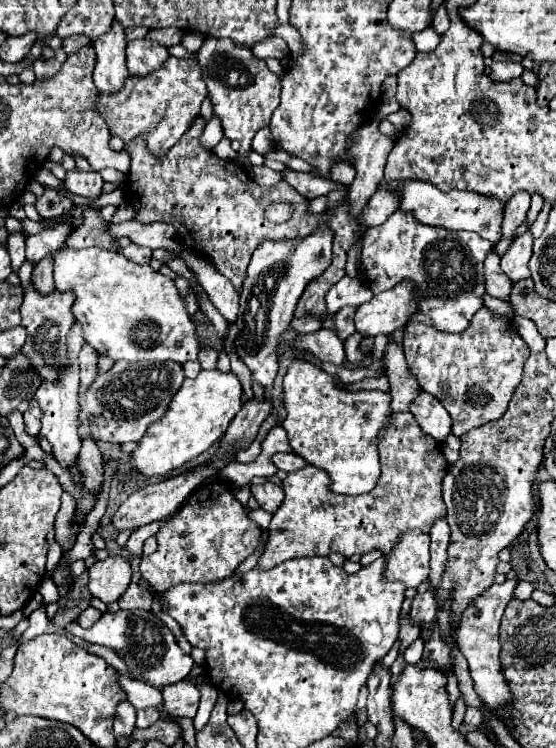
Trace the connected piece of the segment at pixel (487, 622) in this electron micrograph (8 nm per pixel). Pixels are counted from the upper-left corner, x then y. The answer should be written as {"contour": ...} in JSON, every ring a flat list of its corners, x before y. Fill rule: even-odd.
{"contour":[[505,581,501,585,491,585,483,595,479,595,459,617,457,621,457,629,455,629,455,641,459,651,465,655,465,659,469,661,469,669,471,669,471,677,473,677,473,687,475,693,479,695,479,699,495,713,499,715,501,705,509,705,511,697,505,685,505,679,501,677,501,663,499,663,499,621,503,617,505,605,509,603,513,589,515,589,517,581]]}

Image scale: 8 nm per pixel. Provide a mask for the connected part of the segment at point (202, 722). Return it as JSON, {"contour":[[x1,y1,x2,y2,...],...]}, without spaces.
{"contour":[[203,684,198,686,200,691,200,703,196,716,193,719,193,725,196,731,204,728,209,720,212,709,218,698,218,690,210,684]]}

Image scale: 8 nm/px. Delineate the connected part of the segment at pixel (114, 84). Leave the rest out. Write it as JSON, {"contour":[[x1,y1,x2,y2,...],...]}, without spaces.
{"contour":[[113,21,111,29,93,41,93,49,97,51,93,81,99,91,117,91,129,77,125,67,125,47,125,29,119,21]]}

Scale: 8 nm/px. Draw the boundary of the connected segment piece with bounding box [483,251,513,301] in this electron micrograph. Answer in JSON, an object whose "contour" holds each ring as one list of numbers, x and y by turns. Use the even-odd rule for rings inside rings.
{"contour":[[489,251,489,255,485,257,485,291,497,299,507,299,511,293,511,281,509,277,505,277,505,273,501,273,499,267,499,255,495,251]]}

